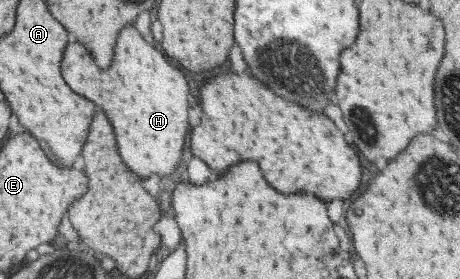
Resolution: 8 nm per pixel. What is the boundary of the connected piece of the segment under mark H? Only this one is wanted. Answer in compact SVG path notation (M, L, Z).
M125 27L119 37L117 37L117 47L115 47L115 57L111 69L103 71L95 65L93 57L89 51L85 51L79 43L69 43L65 49L65 57L61 63L61 73L65 73L65 83L79 95L87 97L95 105L99 105L107 119L111 121L117 137L117 151L123 159L123 163L135 171L141 179L149 179L151 175L161 175L167 177L176 172L177 163L183 155L183 145L185 137L189 131L189 87L183 77L183 73L175 67L169 65L167 57L163 53L157 53L153 45L145 43L143 37L137 33L135 27Z

